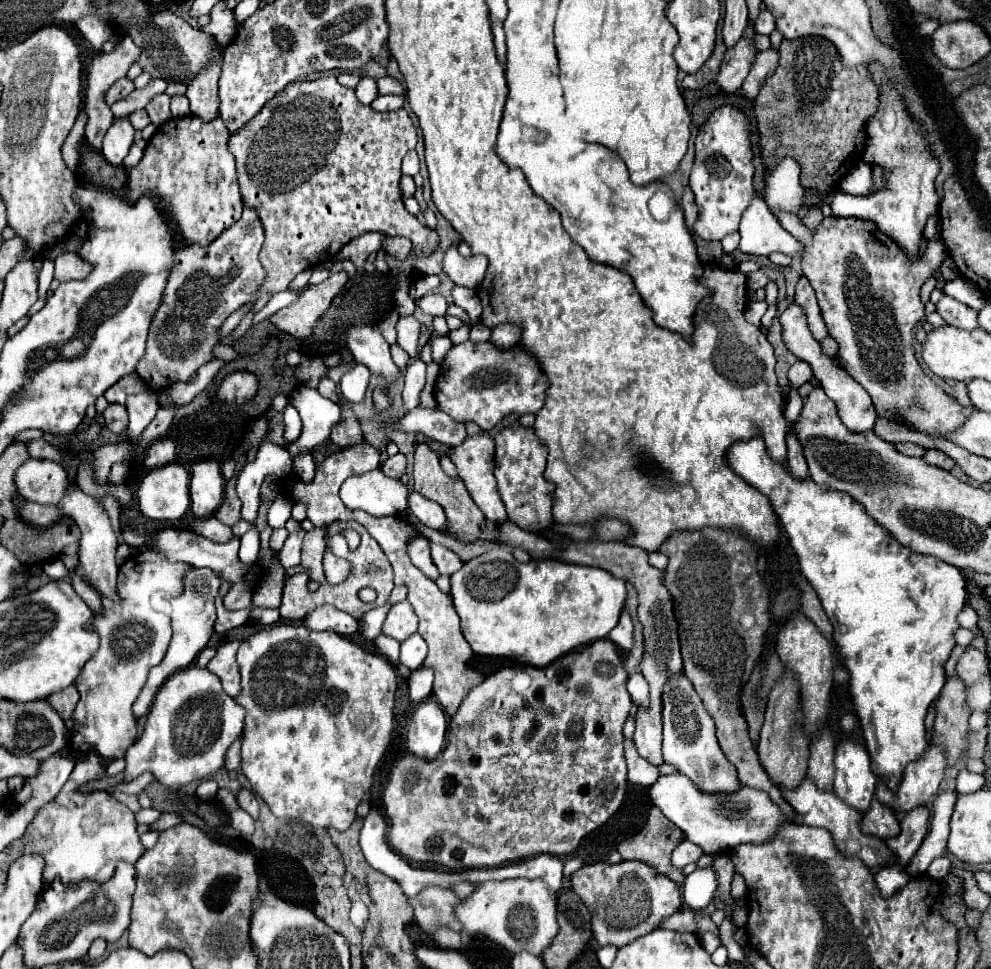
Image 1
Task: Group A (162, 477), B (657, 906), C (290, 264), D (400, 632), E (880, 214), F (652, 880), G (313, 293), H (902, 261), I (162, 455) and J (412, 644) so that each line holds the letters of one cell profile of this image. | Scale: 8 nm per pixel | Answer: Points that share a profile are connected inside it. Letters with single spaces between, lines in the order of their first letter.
A
B F
C
D
E
G
H
I
J

